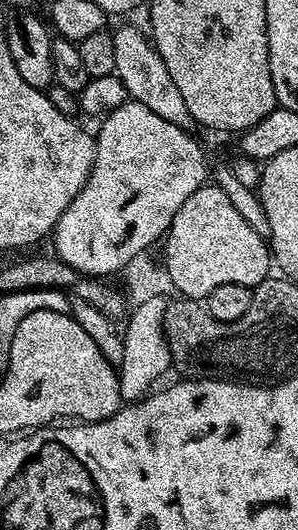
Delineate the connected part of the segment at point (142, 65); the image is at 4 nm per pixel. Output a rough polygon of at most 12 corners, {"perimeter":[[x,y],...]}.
{"perimeter":[[111,31],[131,101],[193,129],[190,108],[149,35]]}

